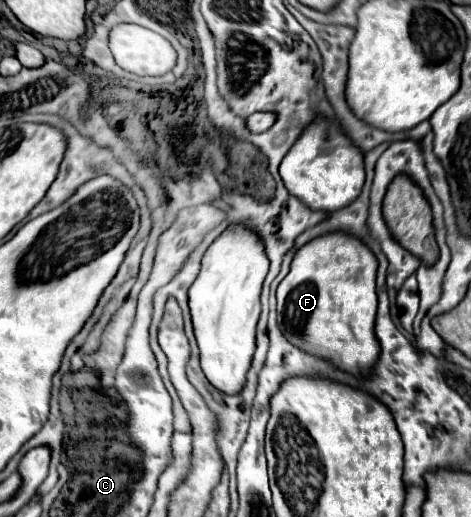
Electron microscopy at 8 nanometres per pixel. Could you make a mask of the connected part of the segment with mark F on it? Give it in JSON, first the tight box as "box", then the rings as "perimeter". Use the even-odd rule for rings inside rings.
{"box":[278,232,378,374],"perimeter":[[[332,232],[328,236],[318,236],[308,244],[300,246],[290,264],[288,276],[278,286],[278,324],[284,336],[310,354],[324,356],[332,360],[338,368],[352,374],[366,374],[378,360],[378,342],[374,338],[374,318],[376,318],[376,270],[378,260],[368,246],[344,232]]]}

